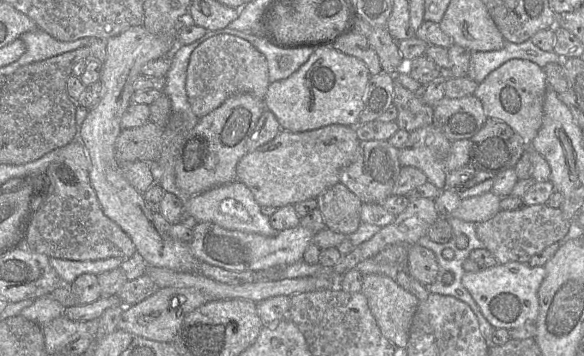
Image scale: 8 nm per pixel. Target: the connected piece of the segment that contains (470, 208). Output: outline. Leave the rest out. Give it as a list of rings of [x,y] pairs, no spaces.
[[[492,192],[461,200],[452,217],[466,222],[481,223],[494,217],[500,209],[501,197]]]

